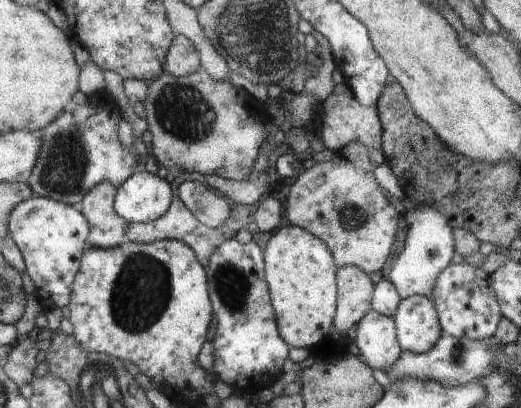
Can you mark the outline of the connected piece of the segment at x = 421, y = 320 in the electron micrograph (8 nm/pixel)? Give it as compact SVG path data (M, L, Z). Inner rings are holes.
M414 294L404 298L392 317L397 325L397 339L404 351L426 353L444 335L436 305L428 296Z

